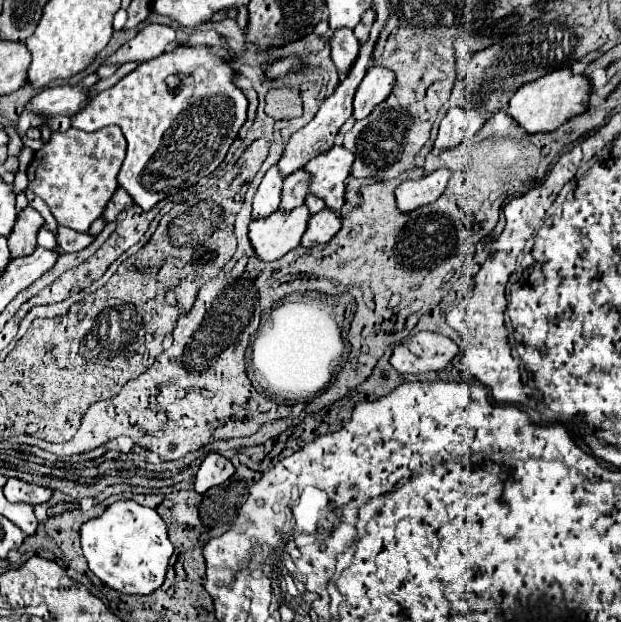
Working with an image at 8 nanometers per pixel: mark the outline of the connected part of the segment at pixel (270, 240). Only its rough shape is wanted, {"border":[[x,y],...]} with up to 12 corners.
{"border":[[307,205],[253,219],[249,239],[259,259],[275,261],[301,243]]}

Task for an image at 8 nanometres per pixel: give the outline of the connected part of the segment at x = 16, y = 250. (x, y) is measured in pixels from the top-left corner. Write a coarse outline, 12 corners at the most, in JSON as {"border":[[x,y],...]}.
{"border":[[25,207],[9,235],[13,257],[33,253],[43,217]]}

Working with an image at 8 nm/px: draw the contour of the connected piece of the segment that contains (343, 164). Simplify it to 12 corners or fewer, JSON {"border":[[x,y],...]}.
{"border":[[341,145],[313,157],[309,193],[329,209],[345,203],[353,153]]}

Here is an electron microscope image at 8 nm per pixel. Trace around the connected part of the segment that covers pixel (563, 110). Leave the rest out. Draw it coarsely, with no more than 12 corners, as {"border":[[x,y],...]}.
{"border":[[571,69],[525,83],[505,113],[527,133],[587,109],[589,81]]}

